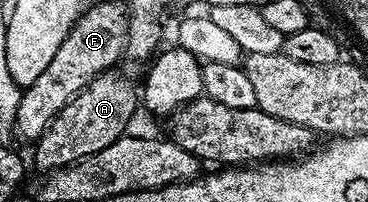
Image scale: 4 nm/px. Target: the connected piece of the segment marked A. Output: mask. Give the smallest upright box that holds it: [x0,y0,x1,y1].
[34,70,140,172]

